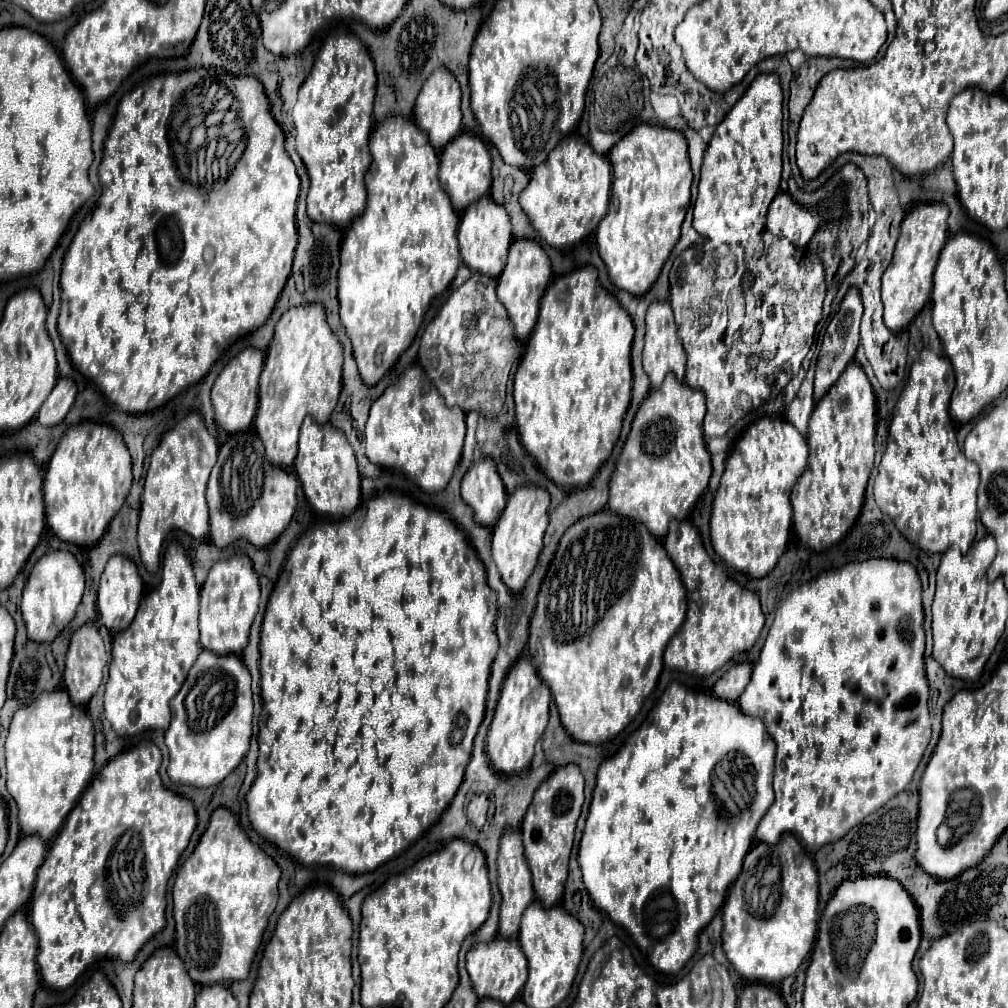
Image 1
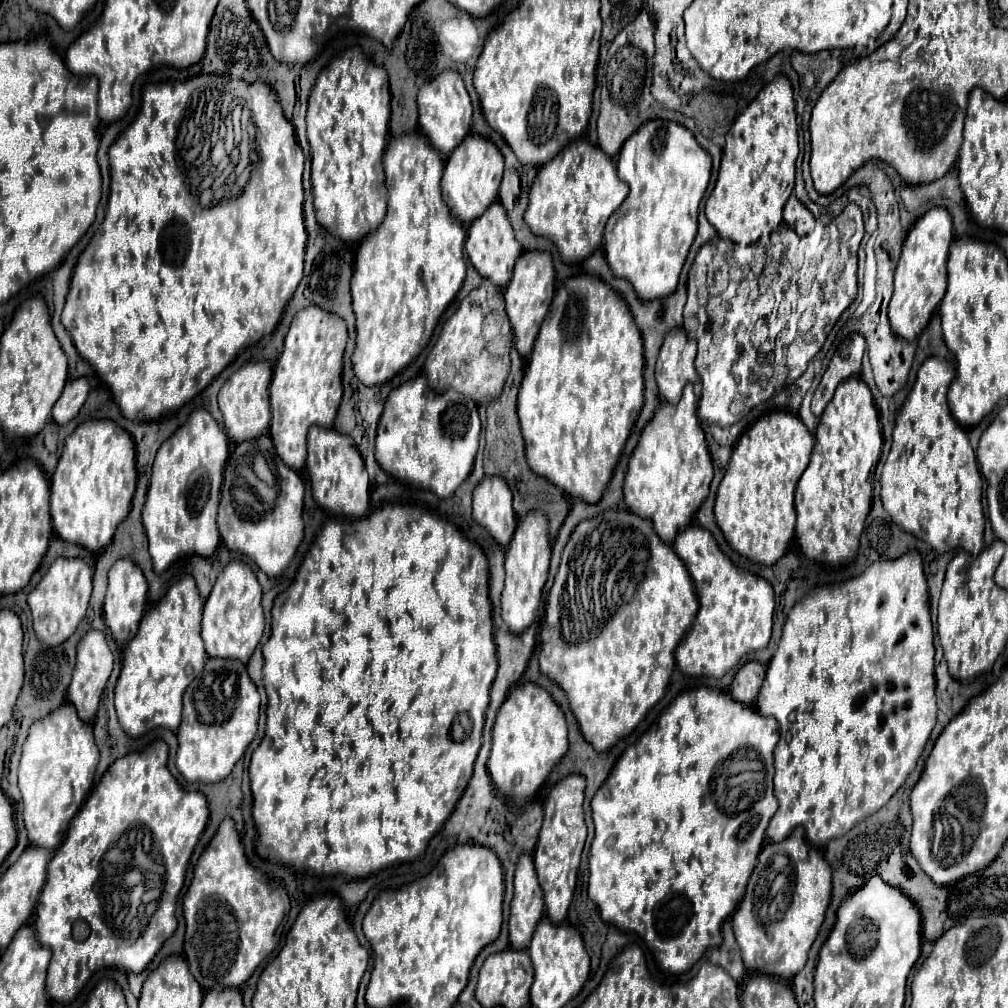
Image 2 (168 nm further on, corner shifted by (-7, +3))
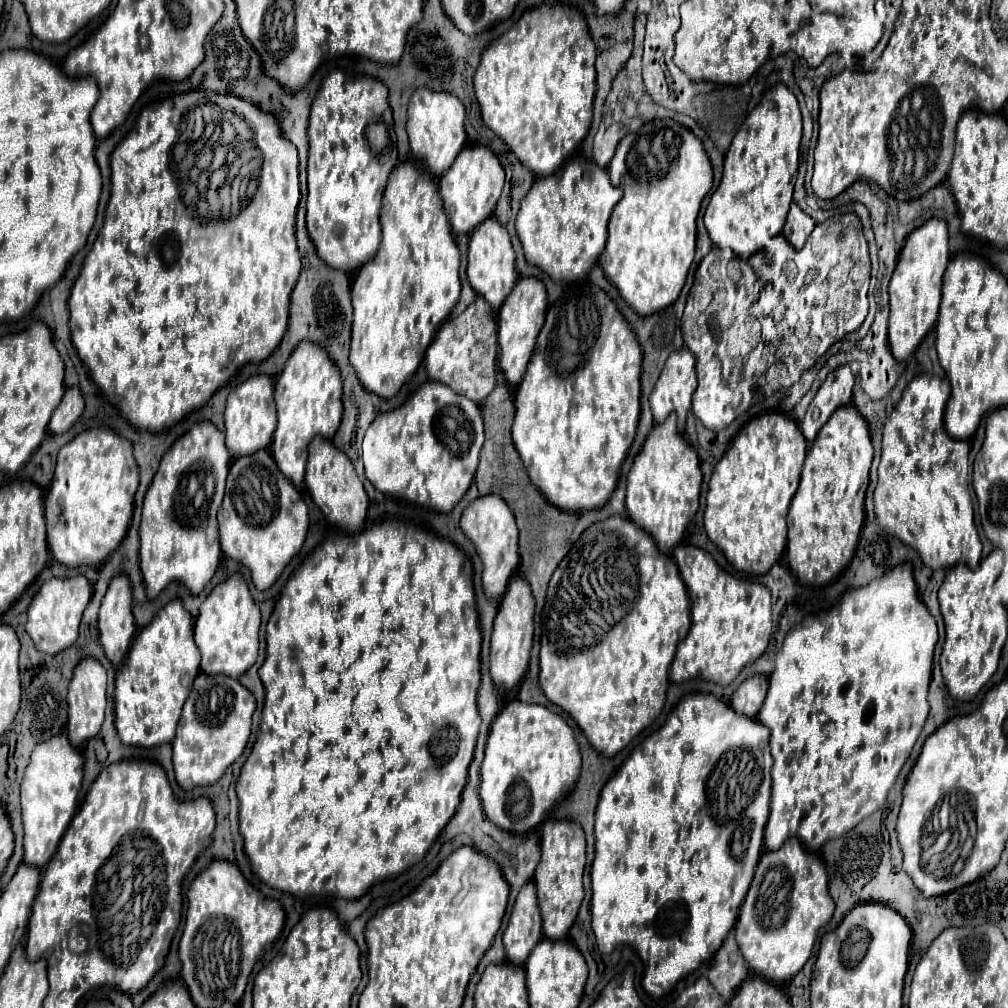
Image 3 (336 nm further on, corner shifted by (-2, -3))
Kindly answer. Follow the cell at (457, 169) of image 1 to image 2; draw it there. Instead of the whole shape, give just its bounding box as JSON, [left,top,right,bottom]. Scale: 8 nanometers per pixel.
[441,133,503,223]

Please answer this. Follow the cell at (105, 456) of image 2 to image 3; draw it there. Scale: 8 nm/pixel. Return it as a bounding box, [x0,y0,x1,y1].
[44,429,140,567]

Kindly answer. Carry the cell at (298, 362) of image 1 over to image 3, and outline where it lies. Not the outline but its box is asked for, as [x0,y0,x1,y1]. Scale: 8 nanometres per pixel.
[272,343,342,487]

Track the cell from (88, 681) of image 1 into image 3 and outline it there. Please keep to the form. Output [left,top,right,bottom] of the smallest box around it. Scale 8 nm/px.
[66,659,106,747]

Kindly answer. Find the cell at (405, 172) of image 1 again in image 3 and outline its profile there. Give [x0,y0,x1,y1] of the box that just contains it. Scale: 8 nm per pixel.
[350,161,460,399]

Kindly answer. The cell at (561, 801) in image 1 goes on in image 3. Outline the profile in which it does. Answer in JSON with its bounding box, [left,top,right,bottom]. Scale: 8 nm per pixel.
[534,821,586,941]

